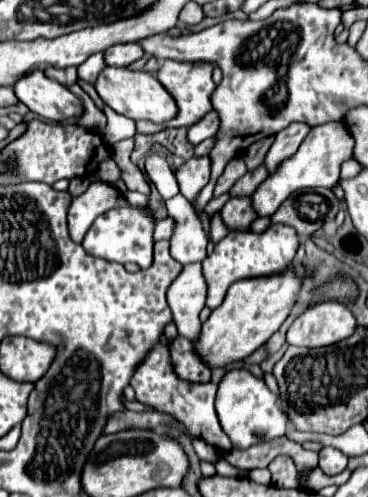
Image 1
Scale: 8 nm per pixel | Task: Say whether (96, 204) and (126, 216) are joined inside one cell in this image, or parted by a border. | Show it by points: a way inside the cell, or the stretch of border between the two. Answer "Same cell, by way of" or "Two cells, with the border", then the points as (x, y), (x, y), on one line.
Two cells, with the border (81, 244), (88, 228), (95, 222), (95, 219), (98, 219), (103, 213), (111, 209), (130, 205)

